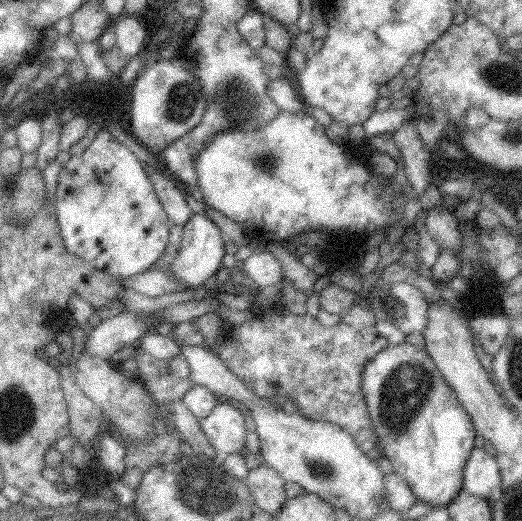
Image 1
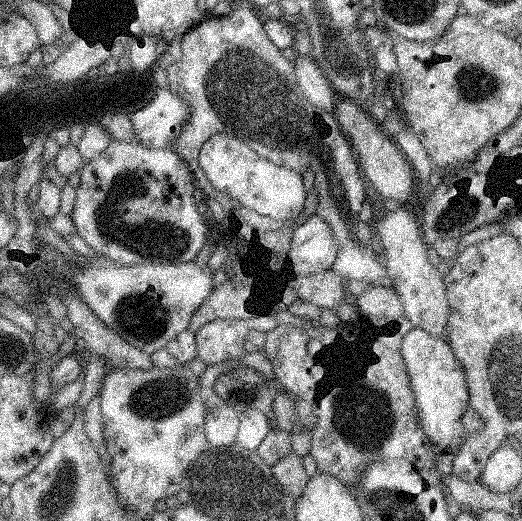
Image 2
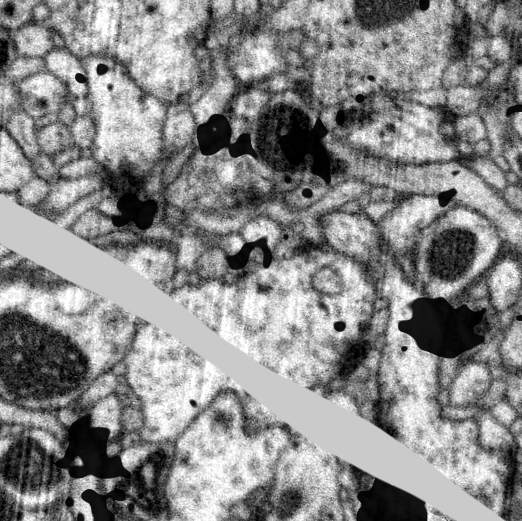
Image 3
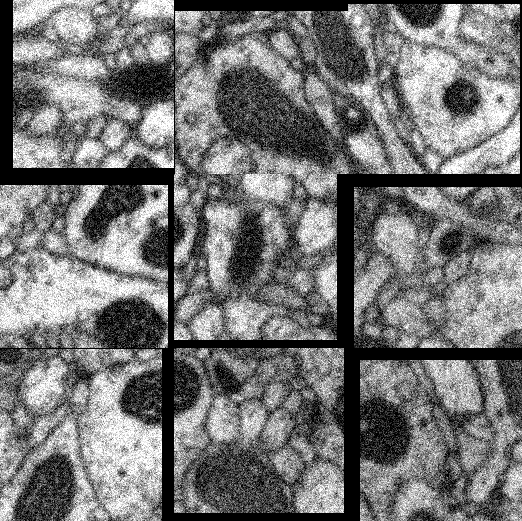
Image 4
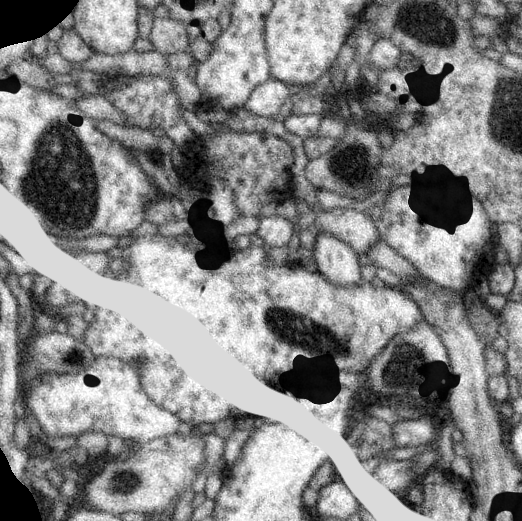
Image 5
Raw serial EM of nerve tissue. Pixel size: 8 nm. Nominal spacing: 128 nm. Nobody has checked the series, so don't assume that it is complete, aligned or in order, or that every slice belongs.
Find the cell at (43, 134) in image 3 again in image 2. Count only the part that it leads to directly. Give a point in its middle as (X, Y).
(289, 473)

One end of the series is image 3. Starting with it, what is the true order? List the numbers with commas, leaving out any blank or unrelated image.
3, 5, 1, 2, 4

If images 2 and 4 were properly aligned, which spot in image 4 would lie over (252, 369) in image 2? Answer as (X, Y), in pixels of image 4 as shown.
(248, 361)

